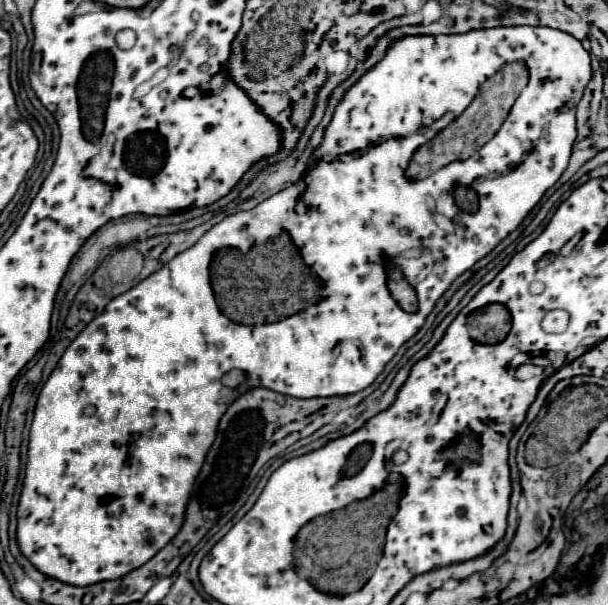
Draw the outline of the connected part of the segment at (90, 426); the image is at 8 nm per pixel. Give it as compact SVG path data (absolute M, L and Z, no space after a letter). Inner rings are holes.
M500 26L500 28L488 28L488 30L470 30L466 34L452 34L452 36L406 36L402 40L396 40L388 48L384 60L378 62L372 70L368 70L344 94L344 100L336 106L334 118L326 128L322 146L314 152L314 156L310 160L308 180L302 178L298 184L292 184L290 188L270 196L268 200L264 200L262 204L258 204L256 208L252 208L248 212L236 212L232 216L226 216L222 222L212 226L192 248L188 248L186 252L180 252L176 258L172 258L168 264L164 264L158 272L150 274L140 284L130 288L128 292L124 292L124 294L116 296L114 300L110 300L106 310L100 316L96 316L76 336L76 340L66 348L66 352L62 354L58 366L54 368L54 372L50 374L48 382L44 384L44 388L42 388L42 392L38 396L36 410L34 410L34 420L32 420L32 426L30 426L28 462L26 462L26 476L24 476L24 486L22 486L20 506L18 506L18 532L16 532L18 534L18 546L20 546L22 554L42 574L46 574L50 578L56 578L56 580L60 580L64 584L72 584L72 586L90 586L90 584L96 584L96 582L122 578L124 574L132 572L134 568L140 568L142 564L146 564L156 552L160 552L180 532L180 528L184 524L184 516L186 516L184 512L186 512L186 506L188 506L188 500L190 500L190 492L192 492L194 480L196 480L196 476L198 476L198 472L200 472L200 468L204 464L204 458L206 458L206 452L210 450L210 444L214 444L214 436L218 432L218 420L224 416L226 408L232 404L232 400L226 400L226 390L220 384L220 378L226 372L234 370L234 368L246 370L246 374L248 374L246 390L262 386L262 388L274 390L274 392L280 392L280 394L288 394L288 396L296 396L296 398L346 396L346 394L352 394L352 392L358 392L358 390L364 390L366 386L370 386L376 380L376 376L384 370L386 362L392 360L392 356L398 352L398 348L422 328L422 324L424 324L426 316L430 314L432 306L448 290L448 286L454 282L454 278L460 276L462 272L466 272L468 268L472 268L502 238L506 238L512 230L516 230L518 224L528 216L528 212L540 202L544 192L550 186L554 186L556 180L562 176L562 172L568 166L572 144L576 140L576 104L580 102L580 98L584 94L584 88L588 86L590 78L592 78L590 54L582 46L582 42L576 40L574 36L562 32L562 30L554 30L554 28L548 28L548 26L514 26L514 28ZM510 62L522 62L528 68L530 76L528 76L528 84L526 84L524 92L518 96L514 108L510 108L510 114L508 114L506 122L500 126L500 130L496 132L494 140L486 142L484 148L474 152L468 160L450 162L448 166L444 166L442 170L438 170L436 174L432 174L430 178L426 178L422 182L406 182L406 176L404 176L406 162L412 158L414 150L420 144L426 144L428 140L432 140L442 128L446 128L456 116L460 116L460 112L466 110L466 106L472 102L474 94L478 94L480 84L486 78L490 78L492 74L496 74L504 64L510 64ZM282 232L290 234L292 242L300 250L300 256L302 256L304 264L324 284L322 286L324 292L320 292L320 302L308 306L304 312L292 314L292 316L288 316L288 318L284 318L280 322L274 322L274 324L242 326L242 324L232 322L218 308L210 281L211 261L222 248L236 248L241 249L242 252L248 252L255 245L255 240L268 240L271 236L280 236ZM342 238L360 238L358 248L352 254L346 252L344 258L342 258ZM423 246L424 254L419 255L416 251L417 249L423 249ZM384 258L390 258L392 260L392 268L396 268L398 272L404 272L406 280L414 286L414 290L418 294L418 304L420 304L418 312L414 312L414 314L400 312L400 306L392 300L392 296L390 296L390 292L386 288ZM88 406L96 406L96 414L94 416L86 416L84 414L84 410Z

